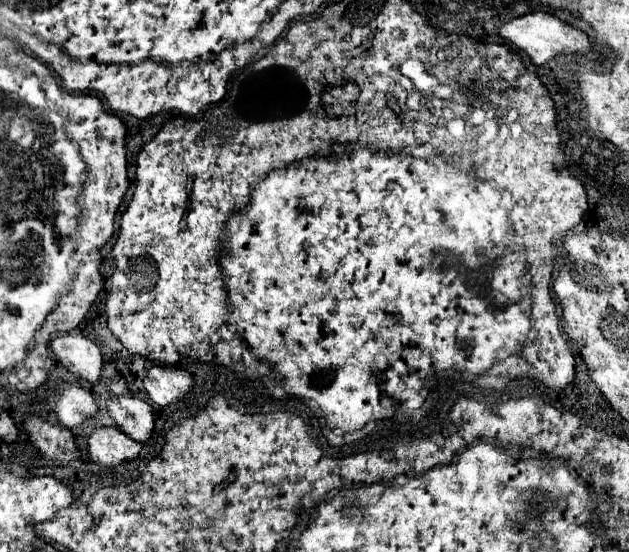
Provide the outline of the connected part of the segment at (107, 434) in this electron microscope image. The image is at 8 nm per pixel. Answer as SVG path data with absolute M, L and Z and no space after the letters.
M112 426L94 428L86 436L88 458L104 466L114 466L126 460L134 460L140 450L142 450L140 442L134 442L124 432Z

